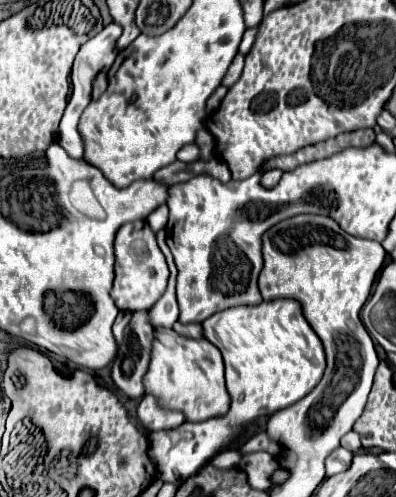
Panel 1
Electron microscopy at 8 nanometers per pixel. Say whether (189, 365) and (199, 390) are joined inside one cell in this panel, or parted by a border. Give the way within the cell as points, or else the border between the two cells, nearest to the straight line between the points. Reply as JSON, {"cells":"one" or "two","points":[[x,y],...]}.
{"cells":"one","points":[[197,378]]}

